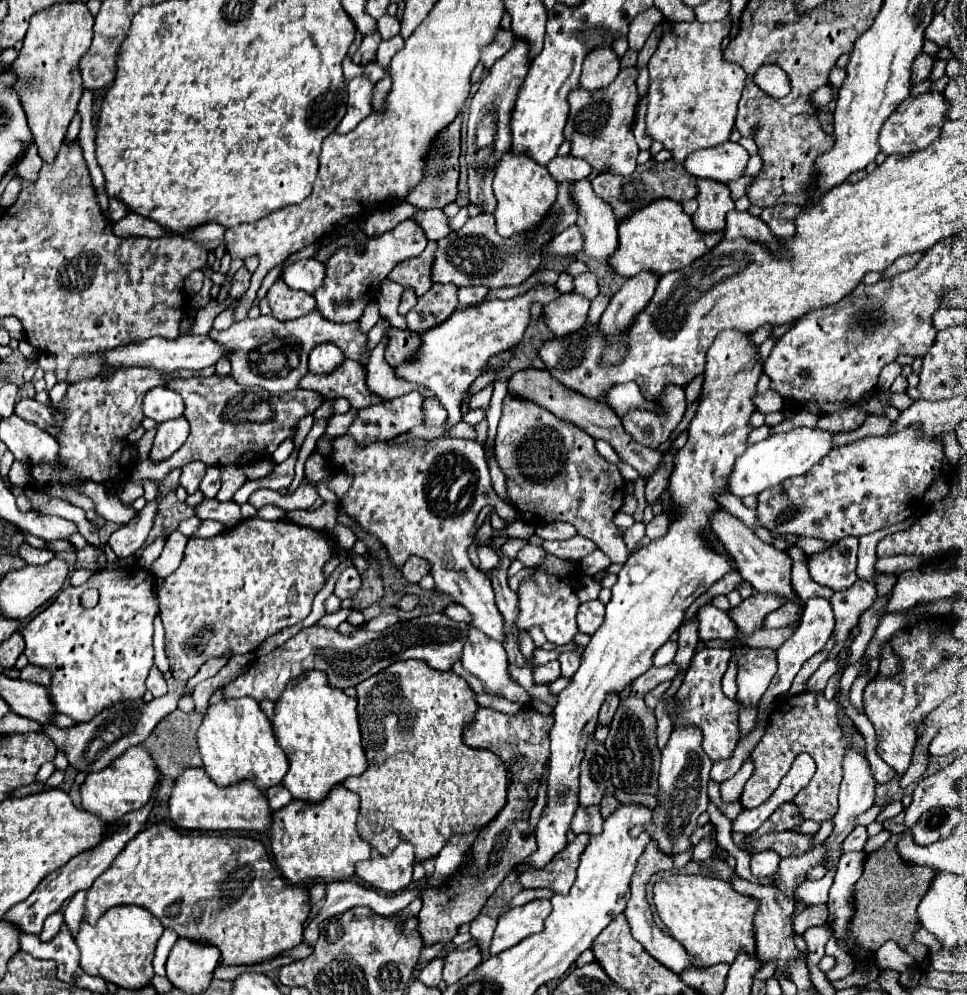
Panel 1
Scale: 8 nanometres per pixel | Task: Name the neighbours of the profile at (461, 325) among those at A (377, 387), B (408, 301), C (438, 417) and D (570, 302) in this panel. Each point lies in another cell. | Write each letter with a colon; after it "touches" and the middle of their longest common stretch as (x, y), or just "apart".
A: touches (414, 382)
B: apart
C: touches (444, 408)
D: touches (552, 299)

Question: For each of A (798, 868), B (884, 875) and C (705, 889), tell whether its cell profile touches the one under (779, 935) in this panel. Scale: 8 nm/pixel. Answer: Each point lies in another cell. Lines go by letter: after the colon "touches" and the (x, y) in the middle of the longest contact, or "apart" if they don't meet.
A: touches (784, 892)
B: apart
C: touches (754, 915)

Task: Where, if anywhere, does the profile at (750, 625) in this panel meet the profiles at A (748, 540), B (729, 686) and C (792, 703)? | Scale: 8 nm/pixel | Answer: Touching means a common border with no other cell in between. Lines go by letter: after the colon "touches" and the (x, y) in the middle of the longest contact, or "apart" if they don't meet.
A: touches (773, 592)
B: apart
C: apart

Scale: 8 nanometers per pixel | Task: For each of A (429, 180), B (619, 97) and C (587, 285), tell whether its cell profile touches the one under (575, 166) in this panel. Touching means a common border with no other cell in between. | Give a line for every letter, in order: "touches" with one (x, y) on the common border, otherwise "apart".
A: apart
B: touches (585, 161)
C: apart

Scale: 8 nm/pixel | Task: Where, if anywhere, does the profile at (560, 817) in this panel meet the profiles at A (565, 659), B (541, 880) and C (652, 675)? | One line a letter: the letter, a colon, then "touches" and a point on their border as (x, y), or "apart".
A: touches (578, 666)
B: touches (546, 865)
C: touches (641, 674)

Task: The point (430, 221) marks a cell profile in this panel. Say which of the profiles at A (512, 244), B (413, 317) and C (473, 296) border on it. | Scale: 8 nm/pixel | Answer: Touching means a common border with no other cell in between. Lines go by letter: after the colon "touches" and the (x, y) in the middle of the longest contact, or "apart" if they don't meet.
A: touches (443, 236)
B: apart
C: apart

